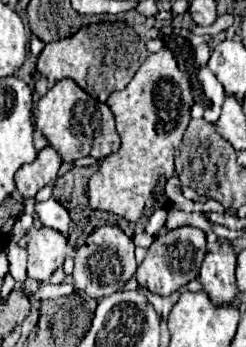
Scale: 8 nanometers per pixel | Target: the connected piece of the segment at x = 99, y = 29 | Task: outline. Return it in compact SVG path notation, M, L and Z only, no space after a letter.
M100 22L80 28L80 32L76 32L70 38L46 44L42 54L38 56L36 68L50 84L60 82L62 78L70 78L92 98L106 102L112 92L118 92L120 88L128 86L128 82L132 80L132 76L146 58L148 58L146 42L136 34L134 28L126 24Z

